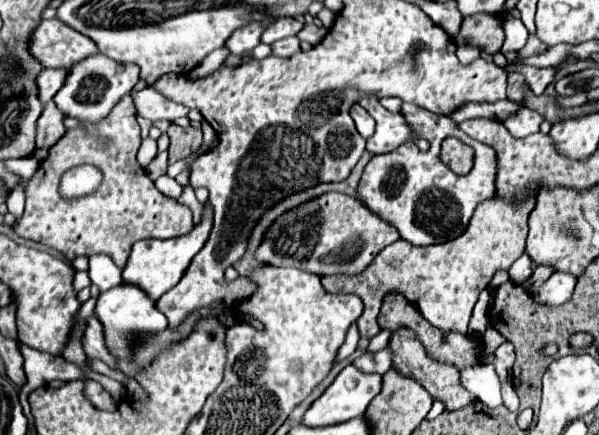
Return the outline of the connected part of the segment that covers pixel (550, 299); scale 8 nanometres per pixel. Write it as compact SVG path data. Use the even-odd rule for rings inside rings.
M552 273L552 277L534 293L534 301L538 305L550 305L550 307L564 305L572 295L574 285L576 285L576 281L572 281L570 275Z

